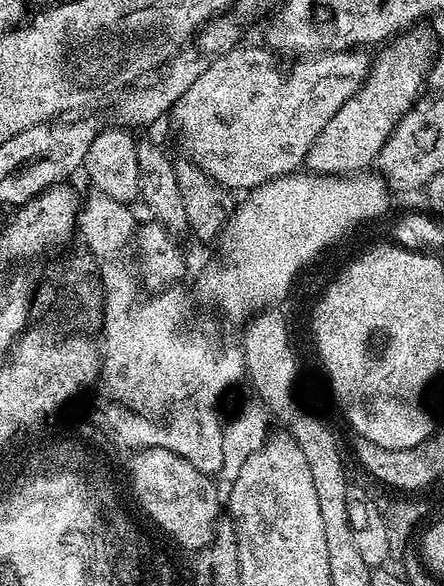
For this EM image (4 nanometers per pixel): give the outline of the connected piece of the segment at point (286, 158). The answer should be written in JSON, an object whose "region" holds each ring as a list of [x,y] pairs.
{"region":[[[237,47],[221,57],[209,60],[208,69],[197,72],[194,83],[177,99],[170,117],[180,128],[187,160],[192,161],[225,190],[247,191],[285,173],[295,173],[305,164],[314,139],[334,119],[334,115],[355,95],[368,80],[370,57],[364,51],[322,53],[311,59],[296,59],[283,73],[272,62],[273,54],[267,48],[244,49]]]}

